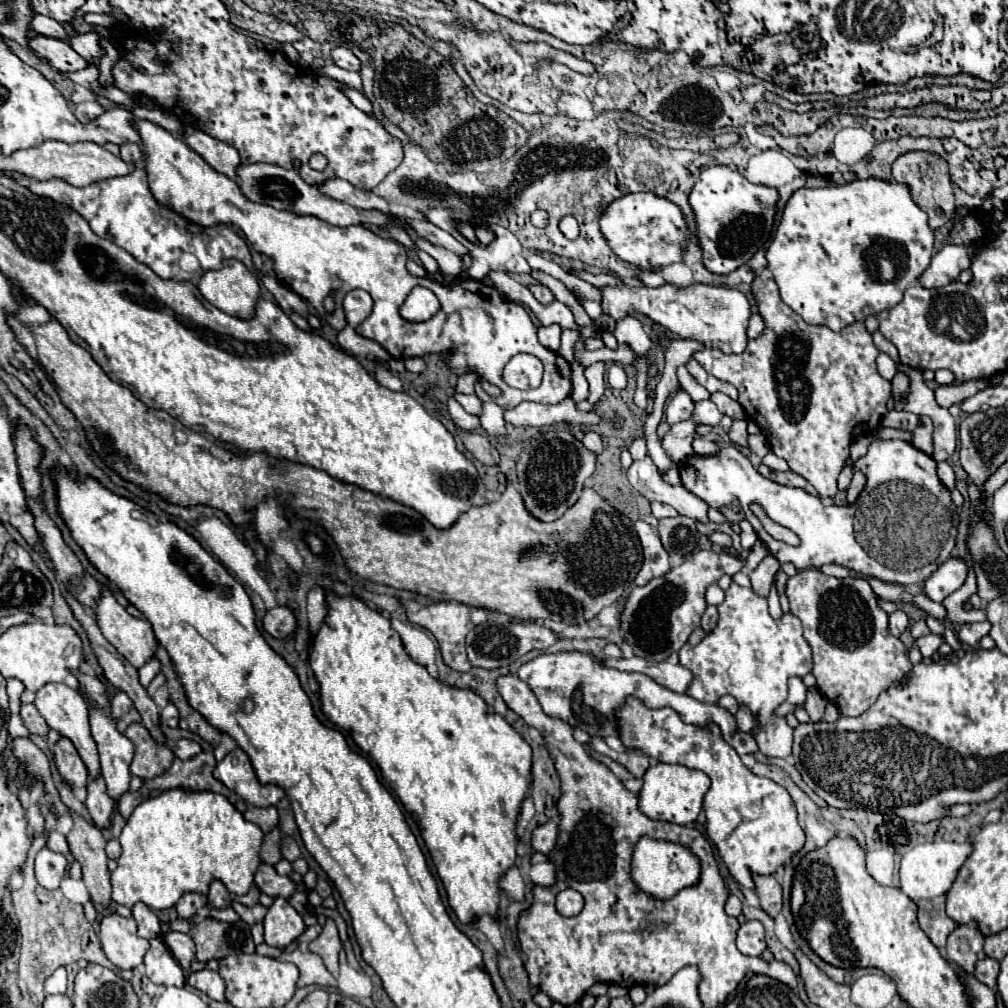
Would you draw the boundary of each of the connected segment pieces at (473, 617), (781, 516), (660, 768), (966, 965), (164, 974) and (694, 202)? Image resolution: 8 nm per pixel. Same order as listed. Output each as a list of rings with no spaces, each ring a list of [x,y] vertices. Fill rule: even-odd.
[[[438,602],[438,604],[422,608],[420,612],[406,612],[406,614],[408,614],[408,620],[412,624],[418,624],[418,626],[422,626],[422,628],[426,628],[426,630],[430,630],[434,634],[434,638],[438,640],[444,664],[450,666],[456,672],[472,670],[472,666],[470,666],[468,658],[466,658],[466,648],[464,648],[464,638],[470,632],[470,622],[474,626],[478,626],[478,624],[486,622],[488,618],[498,616],[498,612],[494,612],[494,610],[486,610],[486,608],[478,608],[478,606],[468,606],[468,604],[458,604],[458,602]]]
[[[874,440],[868,448],[868,454],[862,456],[854,466],[856,466],[856,470],[866,474],[868,482],[866,482],[866,488],[860,492],[858,500],[850,506],[836,506],[836,504],[824,506],[818,496],[814,496],[802,488],[790,488],[790,486],[780,486],[776,482],[770,482],[768,478],[758,474],[758,470],[750,464],[750,460],[736,446],[724,446],[714,456],[696,456],[694,454],[694,456],[686,458],[684,462],[680,462],[680,476],[682,476],[682,484],[690,492],[694,492],[702,500],[706,500],[712,508],[720,508],[720,506],[732,502],[736,496],[746,514],[746,520],[756,530],[758,538],[762,542],[766,542],[766,548],[780,564],[792,562],[798,570],[820,568],[822,564],[838,564],[856,574],[872,576],[882,582],[902,584],[902,586],[910,586],[910,584],[924,586],[926,578],[930,578],[930,574],[950,558],[950,552],[952,552],[956,536],[958,536],[958,524],[960,524],[956,506],[950,498],[950,492],[946,490],[946,486],[942,486],[942,482],[936,474],[934,458],[924,454],[910,442]],[[750,502],[760,502],[762,508],[766,510],[766,514],[770,516],[770,520],[774,520],[774,522],[790,528],[794,534],[798,534],[800,546],[794,548],[794,546],[786,546],[784,542],[774,540],[764,530],[760,520],[750,512],[750,508],[748,508]]]
[[[658,762],[650,766],[644,774],[644,786],[640,790],[640,810],[654,820],[674,822],[674,824],[694,824],[700,810],[702,798],[710,788],[710,778],[700,770],[690,770],[680,764]]]
[[[972,920],[968,924],[956,926],[946,944],[946,956],[956,966],[964,968],[968,974],[974,972],[974,962],[986,958],[984,954],[984,936],[978,930],[978,922]]]
[[[160,938],[150,940],[150,950],[144,956],[144,968],[146,976],[154,984],[162,986],[184,986],[184,970],[180,968],[178,960],[172,956],[172,952],[166,948],[166,944]]]
[[[710,166],[702,170],[690,192],[690,206],[696,214],[704,266],[712,274],[730,274],[770,240],[776,200],[778,192],[774,188],[752,184],[734,168]]]

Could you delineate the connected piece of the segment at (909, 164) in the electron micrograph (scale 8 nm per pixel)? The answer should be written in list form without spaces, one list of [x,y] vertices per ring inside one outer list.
[[[908,152],[902,154],[894,166],[892,166],[892,176],[898,184],[910,186],[910,196],[914,198],[914,204],[926,210],[928,222],[932,230],[942,228],[954,214],[954,194],[952,194],[952,180],[948,174],[948,164],[936,154],[930,152]]]

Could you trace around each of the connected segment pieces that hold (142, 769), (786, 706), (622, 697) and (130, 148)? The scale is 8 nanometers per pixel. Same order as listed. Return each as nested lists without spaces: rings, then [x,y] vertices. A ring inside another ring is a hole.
[[[132,724],[124,734],[136,746],[134,760],[130,764],[132,776],[150,780],[150,778],[156,778],[158,774],[162,774],[162,770],[170,768],[170,764],[174,760],[172,750],[168,746],[156,744],[142,724]]]
[[[792,676],[790,682],[788,682],[788,688],[790,688],[788,700],[786,700],[784,704],[780,704],[778,710],[774,712],[774,714],[778,714],[778,716],[786,716],[786,714],[792,712],[796,706],[802,706],[802,704],[804,704],[804,698],[806,698],[806,686],[804,686],[802,678]]]
[[[558,652],[558,654],[540,654],[530,662],[522,664],[518,670],[518,678],[524,680],[534,696],[538,698],[542,710],[548,716],[560,718],[568,722],[572,728],[580,728],[590,736],[618,736],[618,710],[626,704],[626,698],[638,698],[650,710],[658,710],[662,706],[670,706],[678,710],[682,722],[692,726],[710,726],[716,724],[722,730],[722,738],[730,740],[736,734],[738,724],[736,716],[718,704],[706,704],[690,698],[688,694],[676,694],[658,686],[652,678],[634,672],[620,672],[616,668],[608,668],[600,658],[586,652]]]
[[[132,142],[122,144],[122,146],[120,146],[120,158],[122,158],[124,162],[134,162],[134,164],[138,164],[138,162],[142,162],[142,150],[140,150],[138,144],[132,144]]]

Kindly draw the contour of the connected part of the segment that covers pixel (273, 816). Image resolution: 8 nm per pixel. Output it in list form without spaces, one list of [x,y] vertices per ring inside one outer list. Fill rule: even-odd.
[[[248,806],[248,810],[244,812],[244,818],[248,822],[254,822],[256,826],[260,826],[264,834],[270,832],[270,830],[274,830],[276,824],[278,824],[278,812],[276,812],[274,806],[270,806],[270,808],[254,808],[254,806]]]

